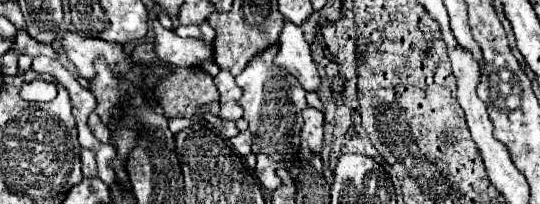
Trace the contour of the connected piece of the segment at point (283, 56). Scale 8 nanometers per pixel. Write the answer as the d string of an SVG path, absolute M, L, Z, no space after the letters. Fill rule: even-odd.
M289 21L285 23L283 33L279 35L279 53L275 57L275 63L297 77L305 91L319 91L321 77L317 73L315 61L311 59L311 51L301 27Z

